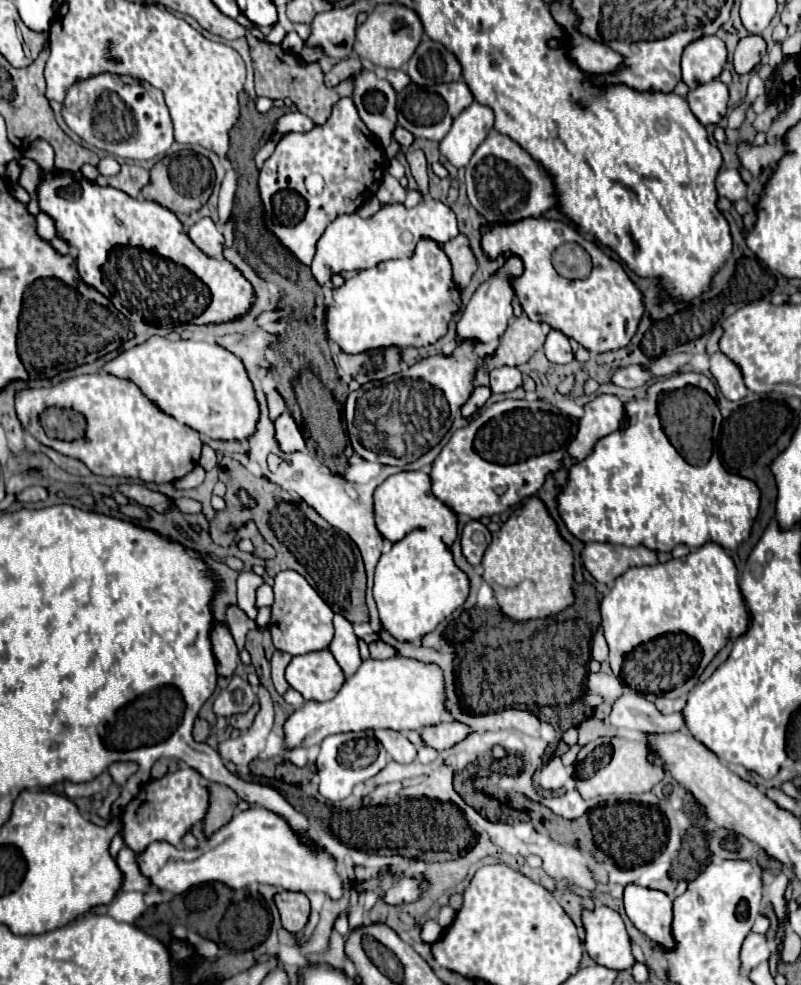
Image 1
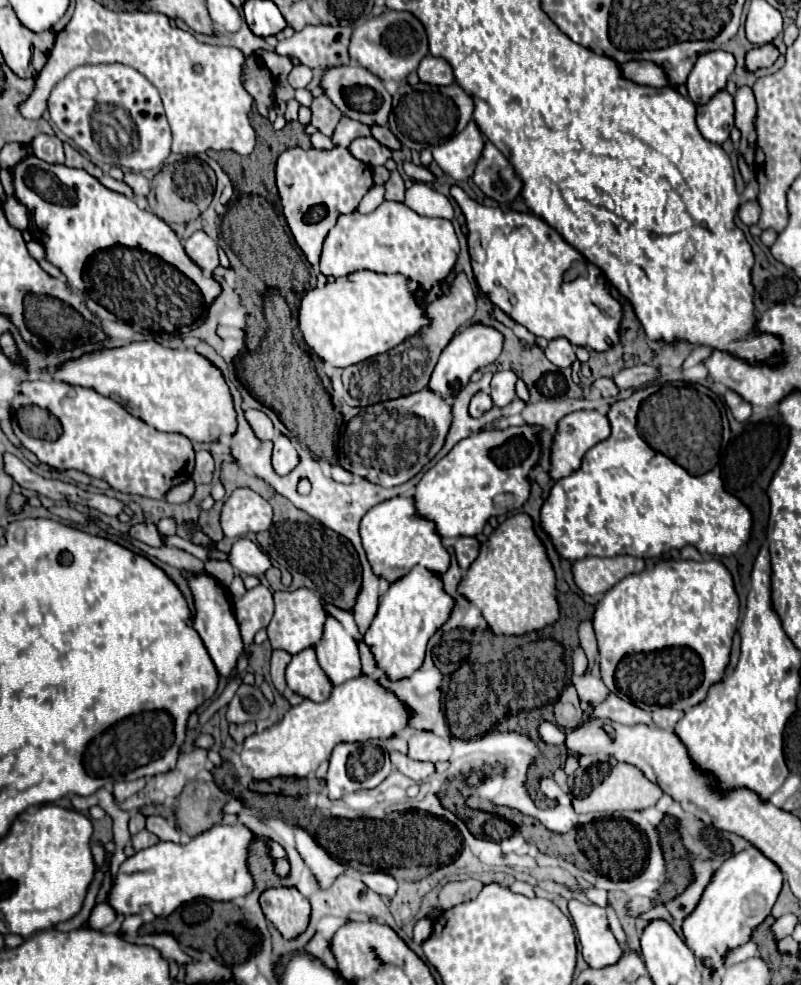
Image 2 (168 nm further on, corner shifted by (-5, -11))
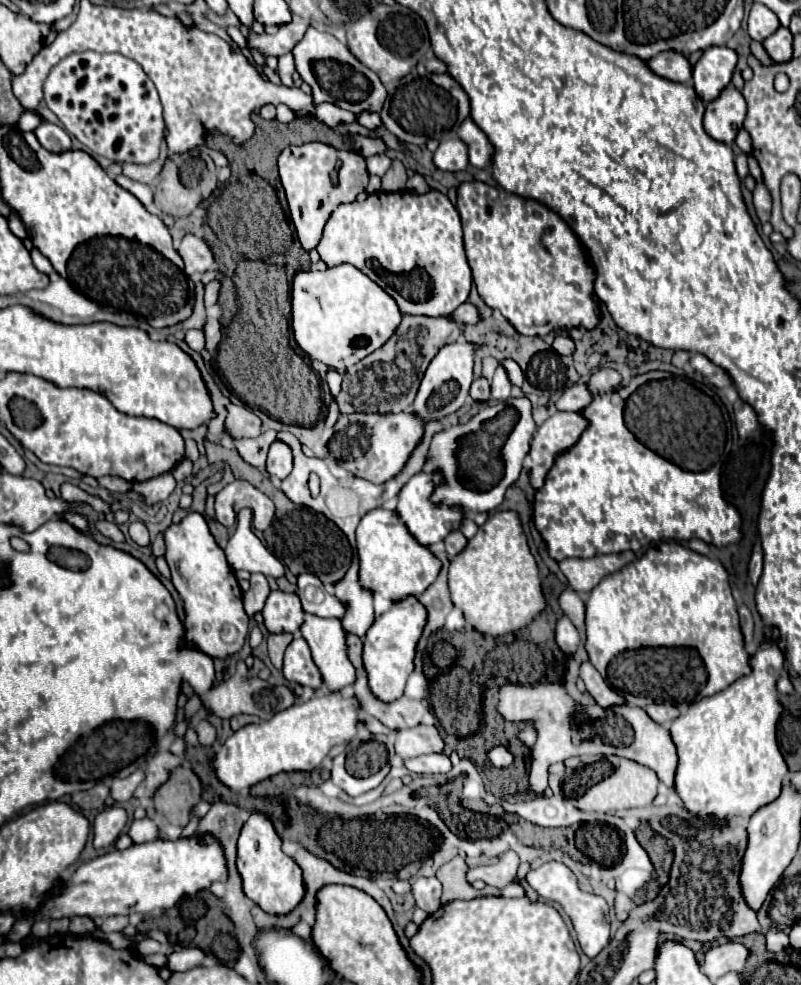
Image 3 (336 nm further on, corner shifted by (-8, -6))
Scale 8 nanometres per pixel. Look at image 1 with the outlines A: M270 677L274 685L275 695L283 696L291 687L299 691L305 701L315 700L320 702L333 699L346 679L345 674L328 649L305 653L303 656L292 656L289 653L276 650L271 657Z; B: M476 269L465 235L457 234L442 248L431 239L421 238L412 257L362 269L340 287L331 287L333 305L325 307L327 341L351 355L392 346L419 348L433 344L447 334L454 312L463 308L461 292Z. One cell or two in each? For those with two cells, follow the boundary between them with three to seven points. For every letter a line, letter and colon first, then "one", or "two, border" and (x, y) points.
A: two, border (292, 656), (284, 669), (284, 679), (290, 686)
B: two, border (442, 247), (450, 262), (453, 285), (460, 292)

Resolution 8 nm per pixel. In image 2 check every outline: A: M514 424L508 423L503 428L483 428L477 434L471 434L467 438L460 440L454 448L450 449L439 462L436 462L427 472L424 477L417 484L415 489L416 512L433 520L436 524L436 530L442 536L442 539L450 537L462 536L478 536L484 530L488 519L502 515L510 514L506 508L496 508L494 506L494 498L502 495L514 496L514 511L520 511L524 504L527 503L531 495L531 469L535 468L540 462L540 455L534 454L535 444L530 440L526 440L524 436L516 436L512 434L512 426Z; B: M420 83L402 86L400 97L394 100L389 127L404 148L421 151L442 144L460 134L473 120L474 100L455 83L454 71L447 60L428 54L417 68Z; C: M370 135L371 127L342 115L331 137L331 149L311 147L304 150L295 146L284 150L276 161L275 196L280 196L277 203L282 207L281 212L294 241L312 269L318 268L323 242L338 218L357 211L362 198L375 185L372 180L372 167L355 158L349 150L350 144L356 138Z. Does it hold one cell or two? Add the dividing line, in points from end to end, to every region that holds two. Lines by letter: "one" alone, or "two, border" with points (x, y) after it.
A: one
B: two, border (420, 82), (422, 81), (432, 86), (455, 83)
C: one

